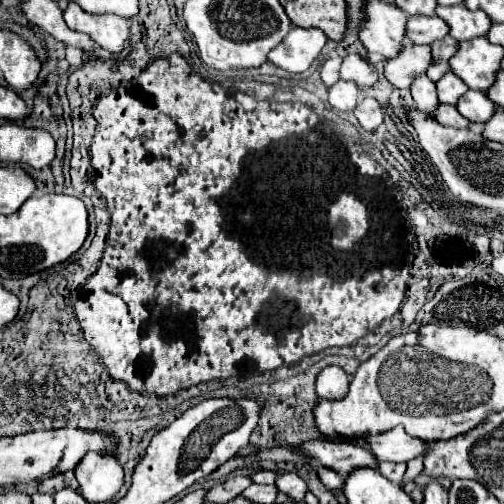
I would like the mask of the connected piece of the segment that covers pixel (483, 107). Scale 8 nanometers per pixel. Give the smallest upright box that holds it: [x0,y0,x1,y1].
[457,91,495,123]

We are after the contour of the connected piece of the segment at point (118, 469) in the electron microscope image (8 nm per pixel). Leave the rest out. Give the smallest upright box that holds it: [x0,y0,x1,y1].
[75,453,123,503]

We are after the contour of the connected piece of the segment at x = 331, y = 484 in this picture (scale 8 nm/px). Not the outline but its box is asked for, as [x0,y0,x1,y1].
[313,463,343,489]

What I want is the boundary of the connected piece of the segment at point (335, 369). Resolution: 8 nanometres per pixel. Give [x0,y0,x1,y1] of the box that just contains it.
[317,365,349,399]

